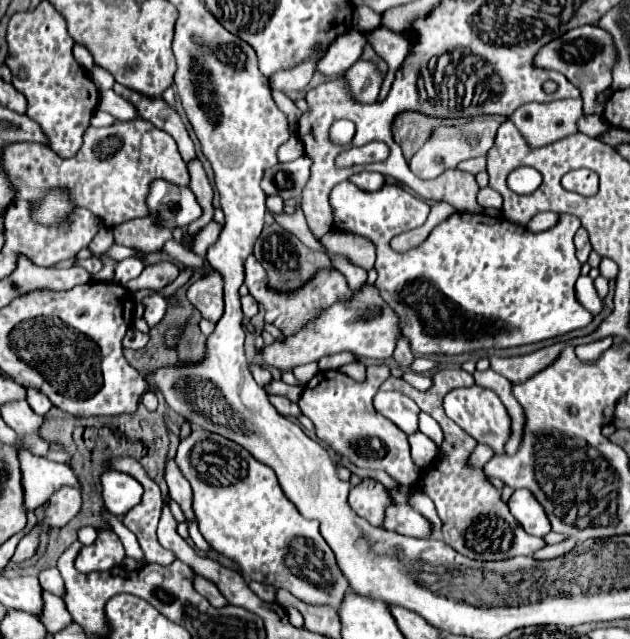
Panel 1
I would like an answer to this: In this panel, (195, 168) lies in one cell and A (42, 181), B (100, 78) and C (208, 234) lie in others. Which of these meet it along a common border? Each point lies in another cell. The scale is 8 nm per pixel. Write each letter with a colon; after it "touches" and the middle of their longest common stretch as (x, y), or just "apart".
A: touches (188, 173)
B: apart
C: touches (197, 233)

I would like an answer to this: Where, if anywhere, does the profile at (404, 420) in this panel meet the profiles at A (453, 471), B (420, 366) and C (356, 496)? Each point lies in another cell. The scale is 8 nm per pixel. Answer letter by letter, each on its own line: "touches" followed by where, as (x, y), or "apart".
A: touches (405, 394)
B: apart
C: apart

